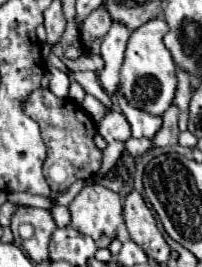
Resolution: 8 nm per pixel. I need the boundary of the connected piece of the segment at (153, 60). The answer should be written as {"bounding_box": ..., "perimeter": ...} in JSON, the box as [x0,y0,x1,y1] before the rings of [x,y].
{"bounding_box":[120,18,176,116],"perimeter":[[[156,18],[136,28],[128,40],[124,64],[120,68],[120,92],[124,94],[128,104],[154,116],[162,116],[170,108],[176,92],[176,66],[168,48],[162,42],[166,32],[168,24],[162,18]]]}

